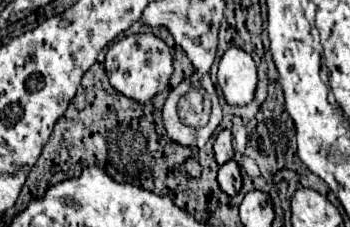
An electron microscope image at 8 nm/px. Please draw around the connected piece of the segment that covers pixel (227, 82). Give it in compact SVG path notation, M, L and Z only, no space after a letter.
M231 46L219 62L217 82L223 88L225 100L229 104L249 104L257 88L257 66L251 54L247 54L243 48Z

